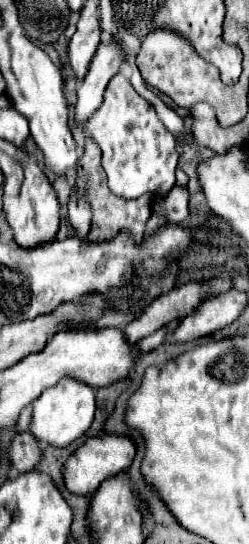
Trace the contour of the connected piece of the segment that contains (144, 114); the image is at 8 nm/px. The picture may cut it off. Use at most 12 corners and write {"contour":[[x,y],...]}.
{"contour":[[131,58],[87,123],[117,197],[175,185],[183,120],[147,88]]}

